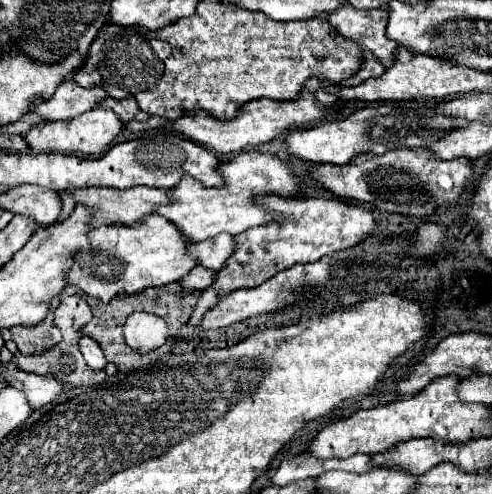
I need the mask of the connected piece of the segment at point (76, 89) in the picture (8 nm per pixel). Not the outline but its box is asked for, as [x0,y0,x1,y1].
[35,79,107,119]

